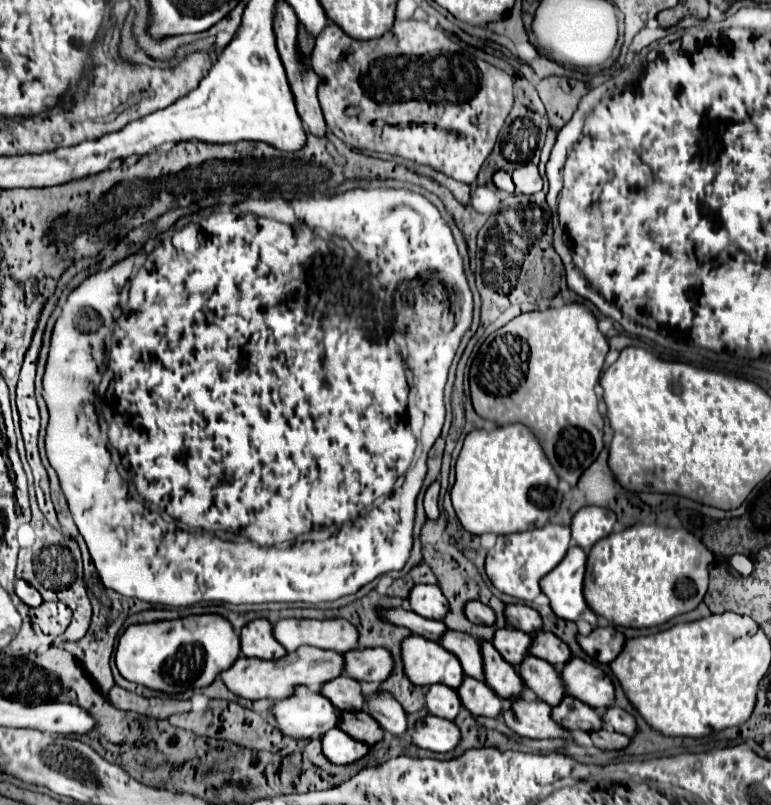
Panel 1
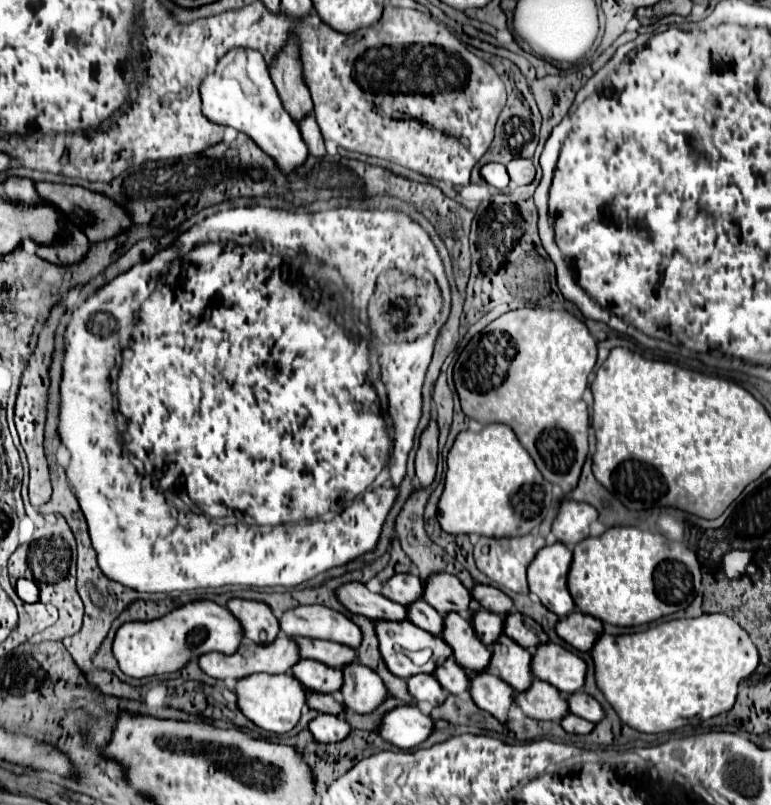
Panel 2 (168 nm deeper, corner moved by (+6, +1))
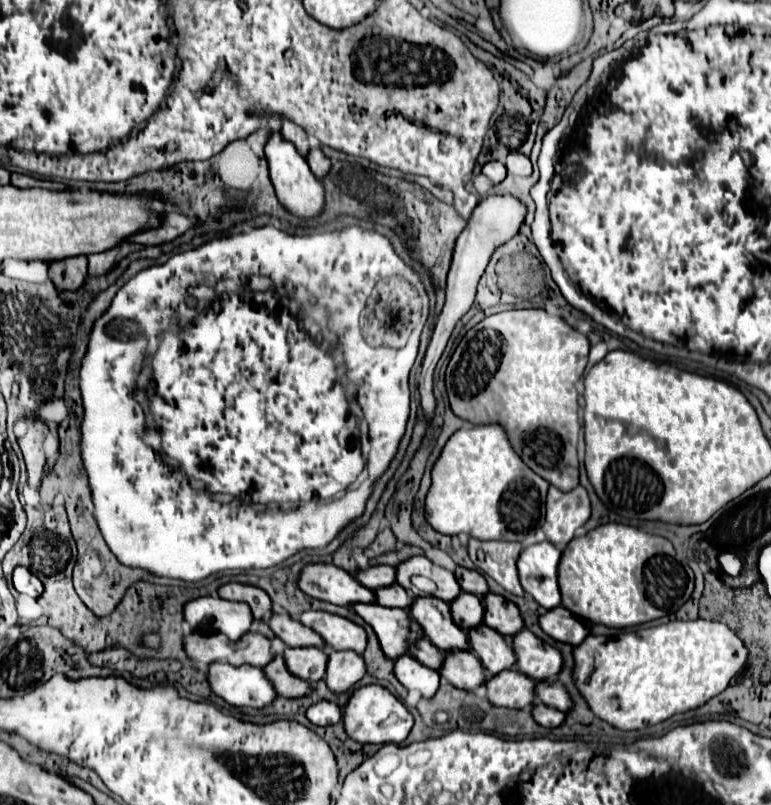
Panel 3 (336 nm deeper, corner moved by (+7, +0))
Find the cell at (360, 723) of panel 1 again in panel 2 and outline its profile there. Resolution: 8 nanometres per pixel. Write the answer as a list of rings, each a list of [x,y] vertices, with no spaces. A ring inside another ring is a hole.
[[[318,691],[308,693],[308,707],[314,711],[322,711],[322,713],[330,713],[330,715],[340,715],[342,713],[342,703],[334,701],[332,695],[318,695]]]

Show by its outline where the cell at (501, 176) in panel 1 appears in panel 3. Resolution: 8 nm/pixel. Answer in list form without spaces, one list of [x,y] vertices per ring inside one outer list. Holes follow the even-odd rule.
[[[489,162],[483,166],[483,174],[493,182],[493,184],[499,184],[503,182],[503,178],[507,176],[507,170],[501,162]]]

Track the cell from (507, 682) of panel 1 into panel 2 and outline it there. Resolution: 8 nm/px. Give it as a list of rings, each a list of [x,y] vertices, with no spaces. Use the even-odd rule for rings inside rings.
[[[450,613],[444,617],[446,627],[442,629],[442,639],[450,643],[454,651],[454,659],[466,671],[484,671],[488,669],[492,651],[486,647],[470,627],[468,619],[460,617],[458,613]]]

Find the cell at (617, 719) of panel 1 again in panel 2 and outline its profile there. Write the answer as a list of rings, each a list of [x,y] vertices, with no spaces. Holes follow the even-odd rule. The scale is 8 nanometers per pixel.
[[[574,691],[574,695],[568,695],[566,703],[568,703],[570,713],[574,713],[574,715],[586,719],[586,721],[598,723],[604,717],[604,711],[602,711],[600,703],[584,691]]]

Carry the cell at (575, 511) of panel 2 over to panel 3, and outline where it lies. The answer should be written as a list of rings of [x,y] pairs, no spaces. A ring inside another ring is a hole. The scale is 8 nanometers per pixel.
[[[577,486],[573,492],[561,492],[549,488],[547,496],[547,516],[543,530],[547,540],[565,550],[565,546],[575,538],[575,530],[583,526],[591,516],[589,496],[583,486]]]

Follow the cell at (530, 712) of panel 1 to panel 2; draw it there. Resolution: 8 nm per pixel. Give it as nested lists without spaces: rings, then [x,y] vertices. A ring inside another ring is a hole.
[[[486,671],[486,675],[470,675],[470,697],[472,701],[492,713],[502,723],[508,721],[508,707],[514,703],[514,689]]]

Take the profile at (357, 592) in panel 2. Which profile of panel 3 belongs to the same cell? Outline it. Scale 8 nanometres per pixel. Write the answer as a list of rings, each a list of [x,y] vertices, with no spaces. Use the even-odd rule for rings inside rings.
[[[309,564],[303,568],[299,586],[305,594],[337,604],[337,606],[353,606],[353,604],[375,604],[377,598],[369,588],[357,582],[345,570],[333,564]]]

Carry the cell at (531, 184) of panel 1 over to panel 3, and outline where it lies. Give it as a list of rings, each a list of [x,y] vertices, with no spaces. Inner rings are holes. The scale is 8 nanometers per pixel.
[[[511,152],[507,156],[507,162],[505,162],[509,174],[515,174],[515,176],[531,176],[531,162],[527,156],[519,154],[519,152]]]

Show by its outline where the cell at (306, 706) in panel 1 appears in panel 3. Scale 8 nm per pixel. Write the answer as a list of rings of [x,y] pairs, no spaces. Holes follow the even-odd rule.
[[[229,664],[209,666],[209,684],[217,696],[231,706],[267,708],[277,700],[271,680],[259,668],[233,668]]]

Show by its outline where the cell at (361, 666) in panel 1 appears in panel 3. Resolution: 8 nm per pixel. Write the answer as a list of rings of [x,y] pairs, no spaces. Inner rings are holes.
[[[273,612],[269,626],[275,636],[281,638],[289,648],[325,648],[325,640],[317,632],[305,628],[301,622],[289,616],[279,616]]]

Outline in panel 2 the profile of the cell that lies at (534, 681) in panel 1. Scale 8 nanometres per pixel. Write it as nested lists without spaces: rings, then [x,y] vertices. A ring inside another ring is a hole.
[[[500,635],[498,643],[492,647],[494,659],[490,659],[490,669],[498,673],[502,681],[506,681],[516,691],[526,691],[534,681],[530,671],[532,655],[528,649],[514,643],[510,637]]]

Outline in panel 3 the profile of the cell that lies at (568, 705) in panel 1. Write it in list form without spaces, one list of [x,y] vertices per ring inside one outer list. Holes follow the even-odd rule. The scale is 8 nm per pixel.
[[[513,670],[513,672],[501,672],[501,676],[493,676],[487,680],[487,692],[489,702],[503,708],[515,708],[515,710],[527,710],[535,704],[535,688],[537,680]]]

